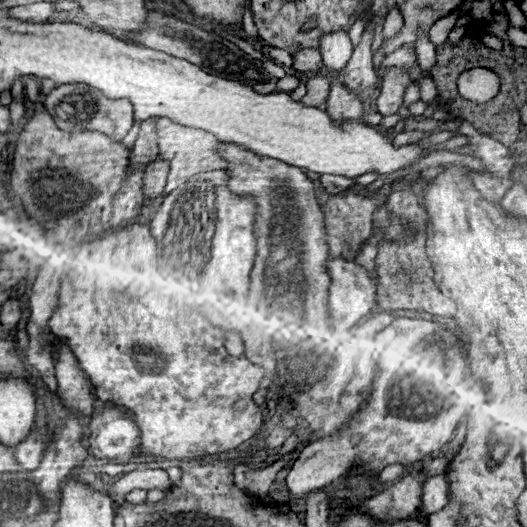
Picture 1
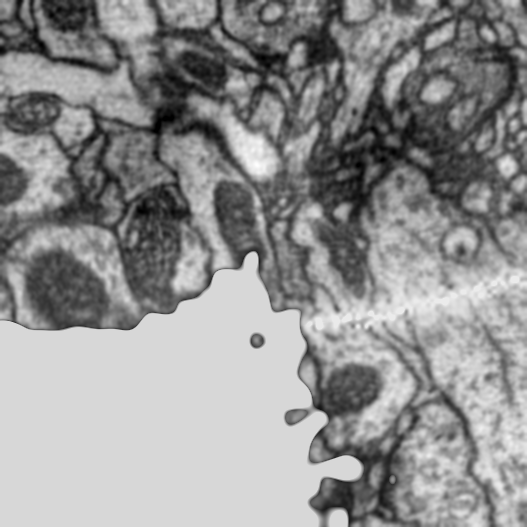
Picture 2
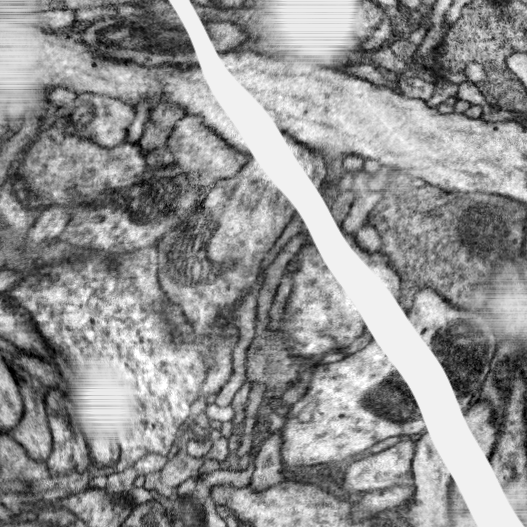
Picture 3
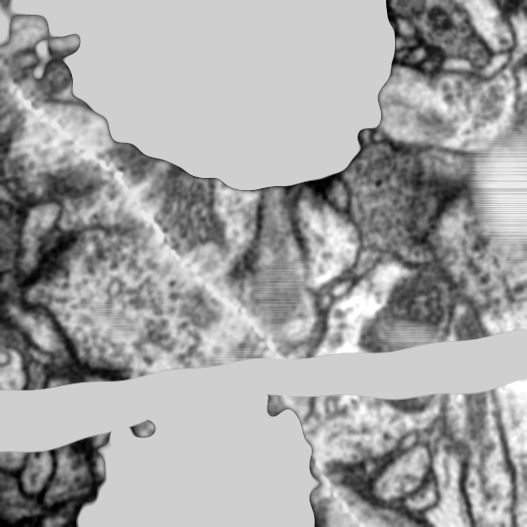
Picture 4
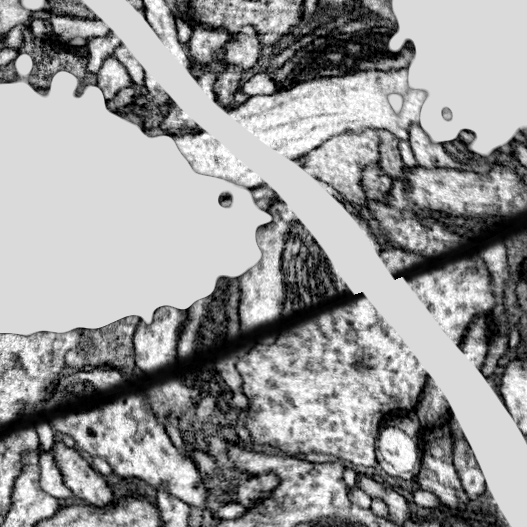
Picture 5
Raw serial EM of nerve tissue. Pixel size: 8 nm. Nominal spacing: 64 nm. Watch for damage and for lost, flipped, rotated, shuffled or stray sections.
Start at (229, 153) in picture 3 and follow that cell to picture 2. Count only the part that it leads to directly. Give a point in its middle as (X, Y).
(131, 158)

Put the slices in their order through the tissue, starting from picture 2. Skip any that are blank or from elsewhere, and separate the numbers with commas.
2, 1, 5, 4, 3

